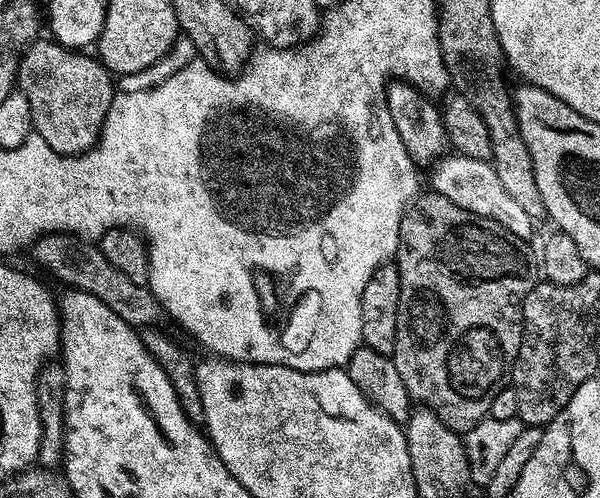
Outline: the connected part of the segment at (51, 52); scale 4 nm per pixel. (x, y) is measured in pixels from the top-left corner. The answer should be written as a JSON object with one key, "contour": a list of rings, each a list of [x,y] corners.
{"contour":[[[37,38],[33,40],[32,44],[25,50],[24,57],[20,60],[20,69],[16,75],[16,82],[18,90],[22,94],[26,94],[26,98],[30,102],[30,110],[32,111],[32,127],[35,135],[41,136],[47,144],[54,149],[55,152],[60,156],[79,156],[81,152],[89,152],[96,141],[100,138],[100,131],[104,125],[104,119],[106,114],[110,110],[110,102],[114,95],[114,76],[113,73],[109,72],[103,64],[100,63],[99,59],[95,55],[85,54],[80,50],[73,50],[70,48],[63,48],[60,44],[57,44],[55,40],[51,38]]]}

